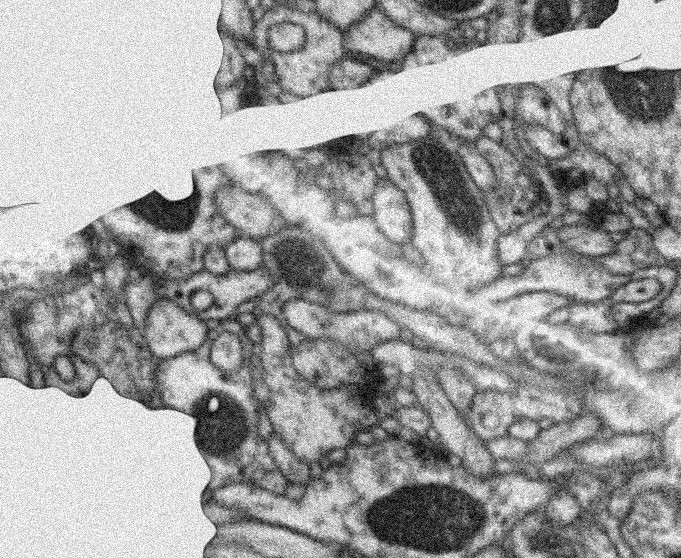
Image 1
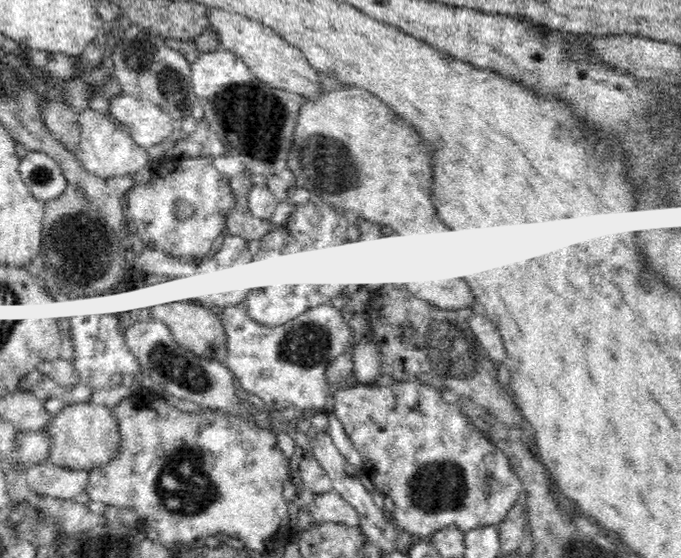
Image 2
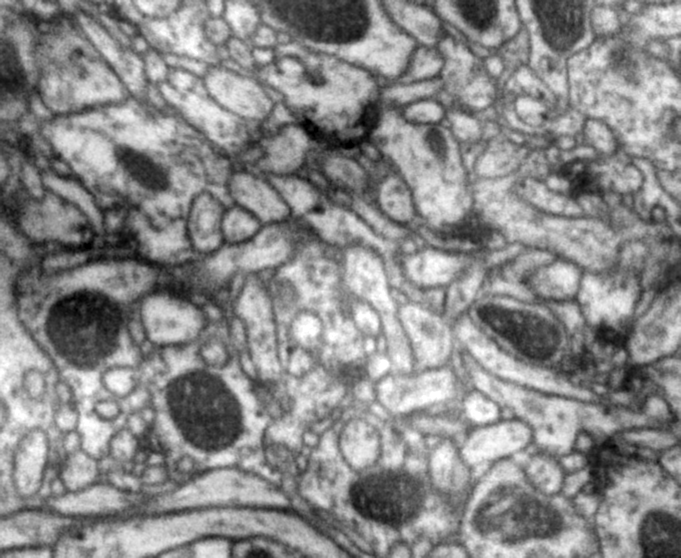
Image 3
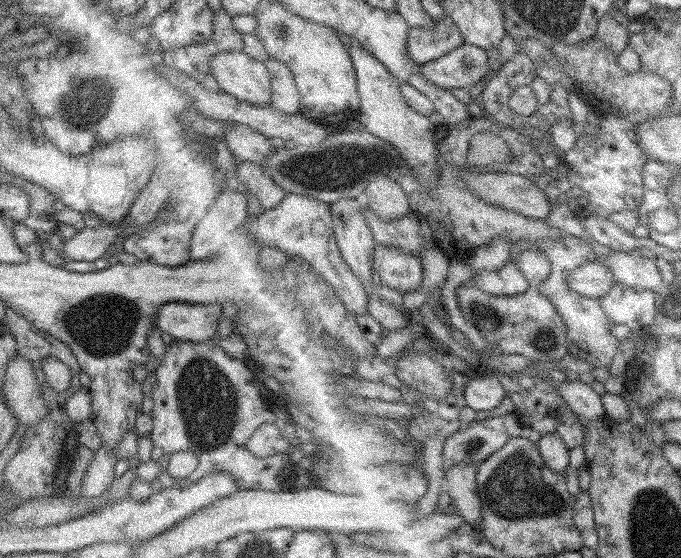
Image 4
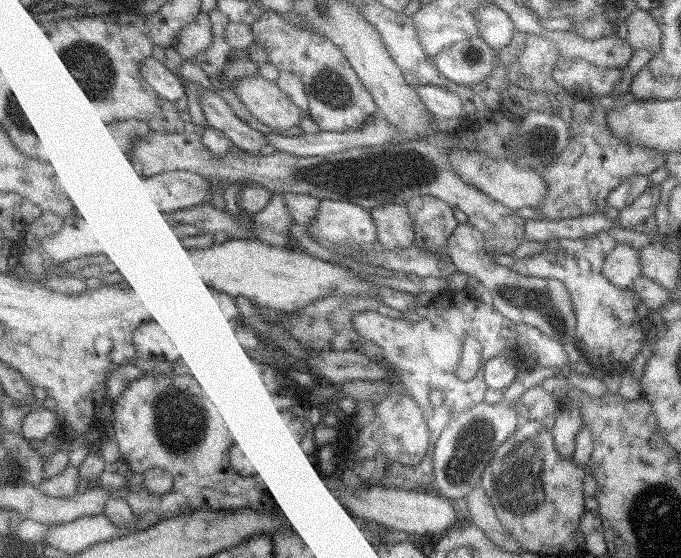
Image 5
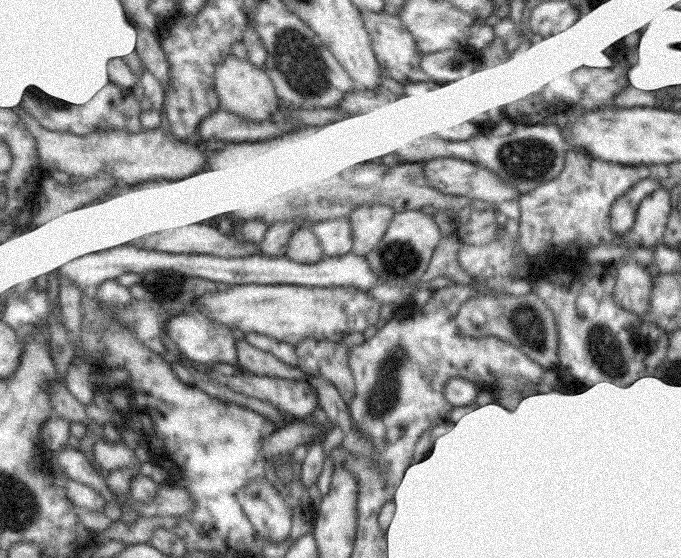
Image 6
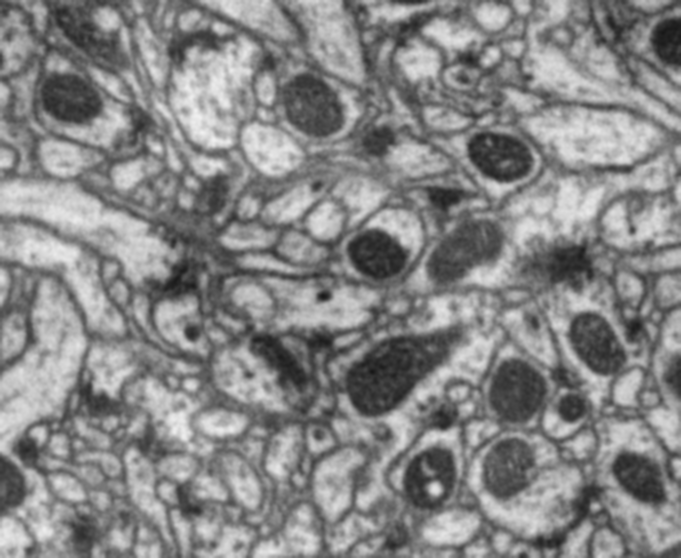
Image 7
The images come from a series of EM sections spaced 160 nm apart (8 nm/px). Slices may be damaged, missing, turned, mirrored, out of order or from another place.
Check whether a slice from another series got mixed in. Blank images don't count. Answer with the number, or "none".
2

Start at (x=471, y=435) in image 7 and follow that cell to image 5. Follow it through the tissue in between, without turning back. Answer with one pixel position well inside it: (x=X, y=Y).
(x=533, y=405)

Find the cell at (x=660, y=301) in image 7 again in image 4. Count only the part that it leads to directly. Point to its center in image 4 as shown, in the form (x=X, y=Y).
(x=628, y=269)

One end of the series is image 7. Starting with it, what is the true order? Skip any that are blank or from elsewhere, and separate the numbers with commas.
7, 6, 5, 4, 3, 1

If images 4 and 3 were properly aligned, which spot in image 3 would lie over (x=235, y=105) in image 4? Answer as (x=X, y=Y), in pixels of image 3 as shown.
(x=240, y=127)

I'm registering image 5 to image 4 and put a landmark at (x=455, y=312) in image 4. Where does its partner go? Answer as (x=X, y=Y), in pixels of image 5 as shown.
(x=490, y=294)

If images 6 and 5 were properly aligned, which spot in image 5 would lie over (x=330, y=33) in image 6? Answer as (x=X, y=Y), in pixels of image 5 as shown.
(x=356, y=53)

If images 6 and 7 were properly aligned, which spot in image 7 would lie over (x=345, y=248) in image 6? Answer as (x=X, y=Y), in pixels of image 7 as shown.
(x=331, y=242)

